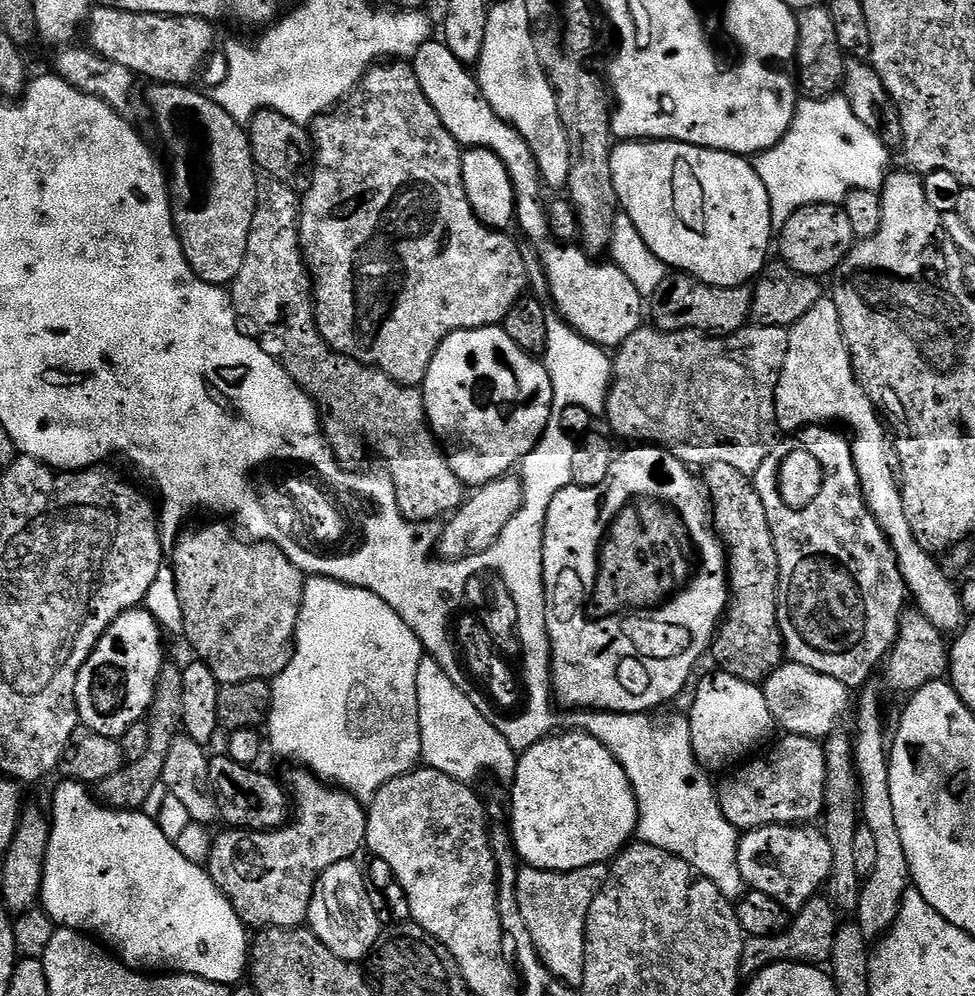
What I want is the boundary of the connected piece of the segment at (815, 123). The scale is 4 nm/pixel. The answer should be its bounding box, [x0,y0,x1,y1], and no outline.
[755,94,889,230]

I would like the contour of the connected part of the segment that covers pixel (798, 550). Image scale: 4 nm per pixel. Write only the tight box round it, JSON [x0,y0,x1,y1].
[754,426,906,690]

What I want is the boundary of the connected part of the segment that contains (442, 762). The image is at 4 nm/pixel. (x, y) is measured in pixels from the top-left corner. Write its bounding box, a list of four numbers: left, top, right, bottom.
[418,656,518,783]

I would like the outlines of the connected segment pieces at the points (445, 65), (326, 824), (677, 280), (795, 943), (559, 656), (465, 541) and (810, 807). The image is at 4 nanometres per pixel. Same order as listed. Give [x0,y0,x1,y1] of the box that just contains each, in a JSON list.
[[410,38,645,350],[206,770,368,930],[650,271,752,336],[740,898,838,978],[544,446,730,713],[438,474,524,560],[718,734,827,830]]

